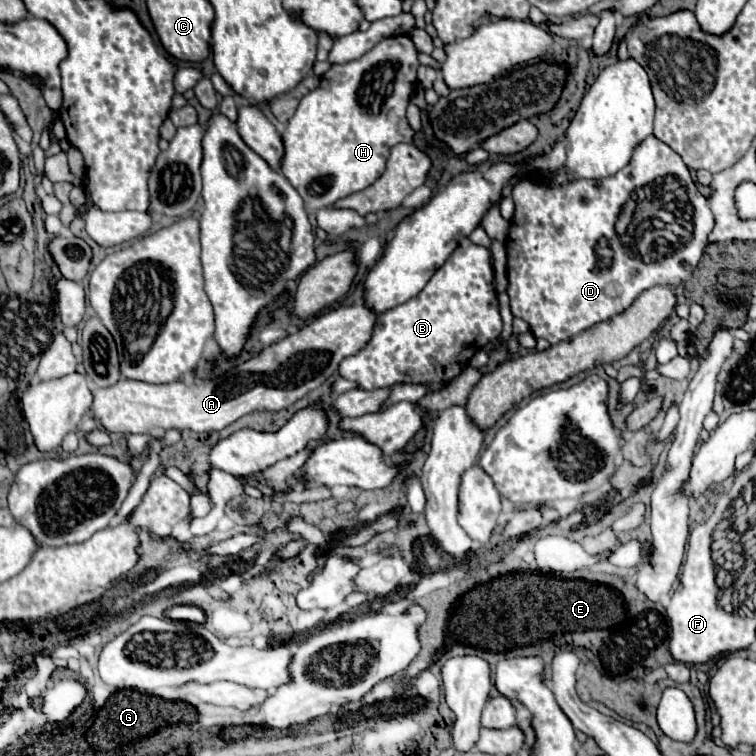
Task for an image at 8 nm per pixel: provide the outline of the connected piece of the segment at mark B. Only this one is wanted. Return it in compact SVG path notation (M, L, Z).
M461 242L415 298L377 316L369 342L357 354L341 360L339 374L357 382L359 390L393 388L395 384L421 384L429 388L429 392L439 392L463 372L479 348L485 348L501 334L503 322L491 280L493 272L489 264L489 250L473 242Z

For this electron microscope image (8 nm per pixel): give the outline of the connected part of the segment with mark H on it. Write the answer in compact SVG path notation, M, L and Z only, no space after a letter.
M391 36L381 40L359 60L331 66L331 70L321 76L319 88L301 98L297 112L293 114L281 136L285 146L281 172L301 194L307 210L327 208L339 198L367 188L385 170L389 148L399 142L411 142L413 130L407 124L405 108L417 86L417 68L419 60L413 42L407 36Z

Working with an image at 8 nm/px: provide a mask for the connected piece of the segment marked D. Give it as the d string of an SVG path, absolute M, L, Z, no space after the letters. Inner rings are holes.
M655 136L643 140L635 148L631 164L611 178L579 178L563 186L553 186L531 176L519 180L513 188L513 200L515 214L505 240L511 312L531 326L535 338L545 338L551 344L569 340L593 324L621 314L647 288L675 288L683 284L701 260L713 230L713 214L689 170L681 164L681 158ZM667 190L673 190L673 196L669 196Z

